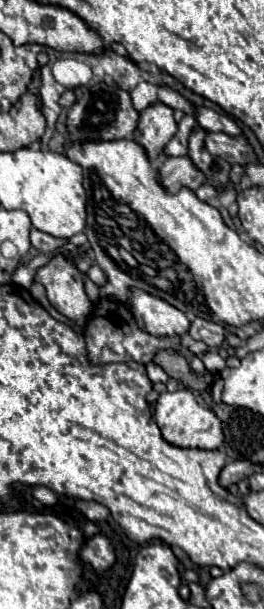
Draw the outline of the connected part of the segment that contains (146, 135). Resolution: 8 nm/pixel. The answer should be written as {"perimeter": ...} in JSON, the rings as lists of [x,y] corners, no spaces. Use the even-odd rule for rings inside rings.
{"perimeter":[[[155,102],[141,110],[139,126],[135,130],[135,140],[147,150],[147,156],[155,160],[163,152],[165,144],[175,136],[177,122],[173,118],[173,108],[163,102]]]}

